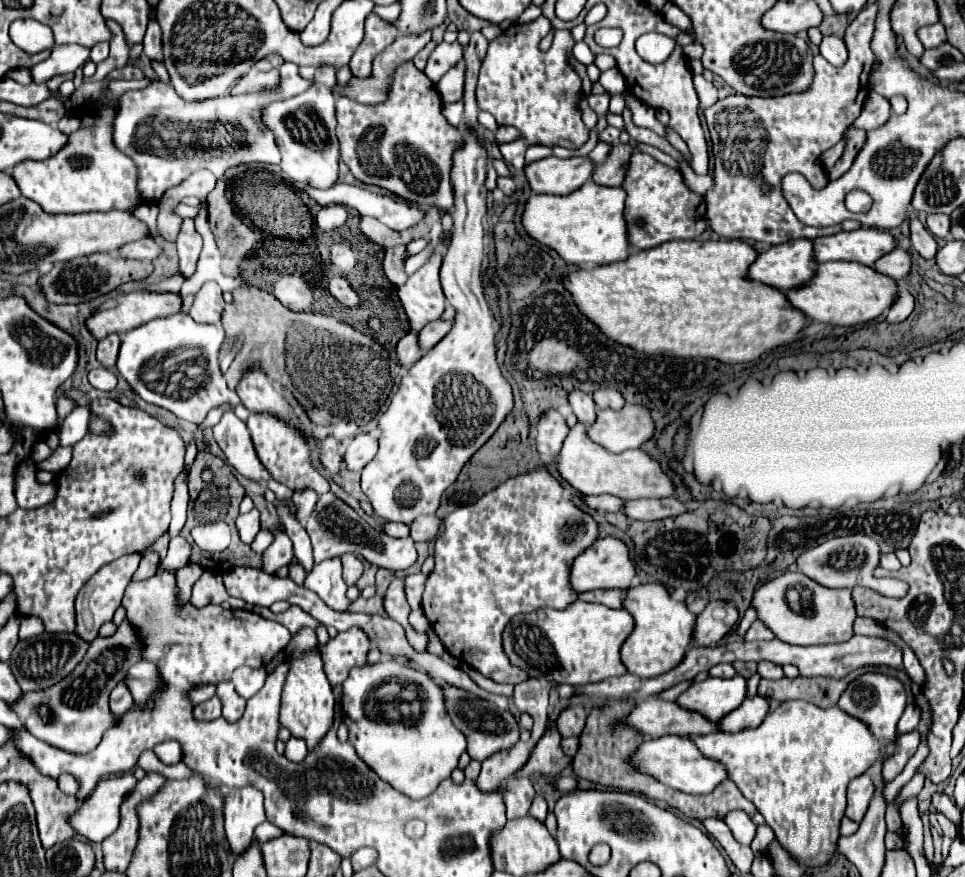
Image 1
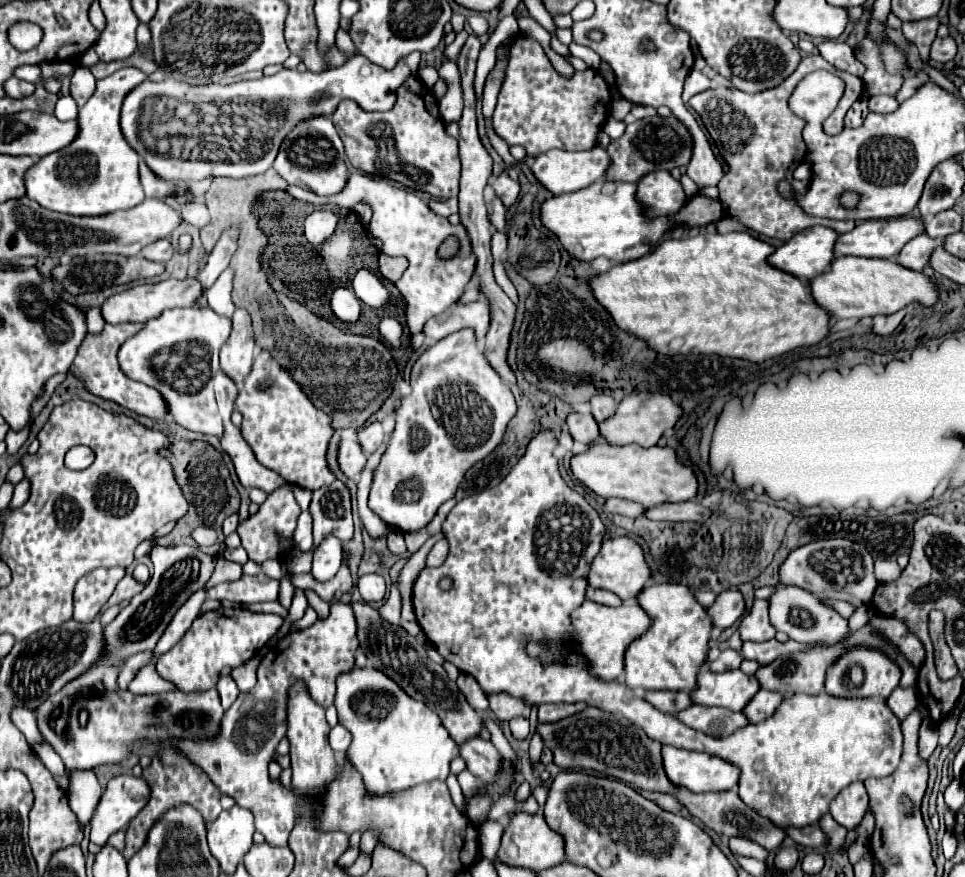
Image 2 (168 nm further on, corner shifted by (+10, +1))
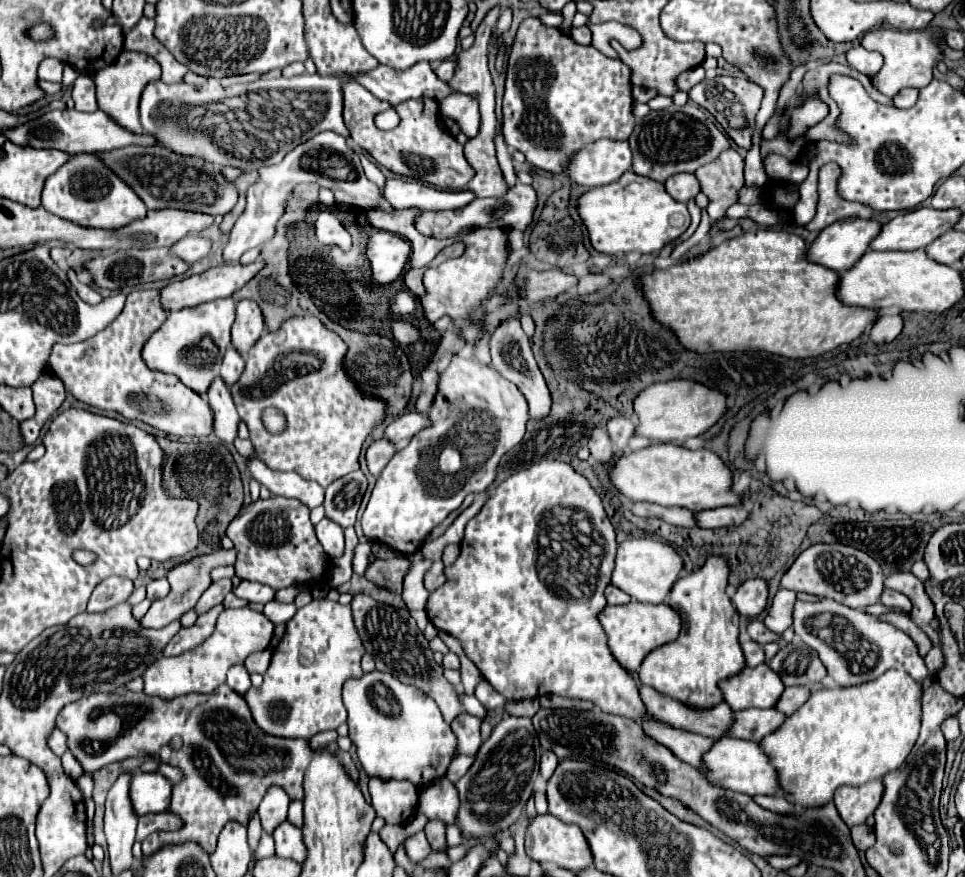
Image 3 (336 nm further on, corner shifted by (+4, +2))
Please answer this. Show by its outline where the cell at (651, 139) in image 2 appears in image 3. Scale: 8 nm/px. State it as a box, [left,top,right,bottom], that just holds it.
[629,103,731,183]

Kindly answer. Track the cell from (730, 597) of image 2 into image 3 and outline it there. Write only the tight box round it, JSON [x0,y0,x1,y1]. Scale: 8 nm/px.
[731,579,769,619]

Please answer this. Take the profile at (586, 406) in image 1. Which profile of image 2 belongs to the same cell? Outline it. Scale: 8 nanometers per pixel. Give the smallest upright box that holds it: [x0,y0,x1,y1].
[567,412,599,446]

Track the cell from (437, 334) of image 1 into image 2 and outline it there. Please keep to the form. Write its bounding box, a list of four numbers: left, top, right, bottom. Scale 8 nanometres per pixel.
[423,300,489,342]

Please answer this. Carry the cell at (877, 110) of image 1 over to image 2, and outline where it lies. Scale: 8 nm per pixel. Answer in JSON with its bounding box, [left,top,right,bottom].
[869,96,897,114]

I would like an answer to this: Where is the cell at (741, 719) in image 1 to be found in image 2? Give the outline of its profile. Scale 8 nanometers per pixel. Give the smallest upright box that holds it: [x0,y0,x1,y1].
[741,690,783,722]

